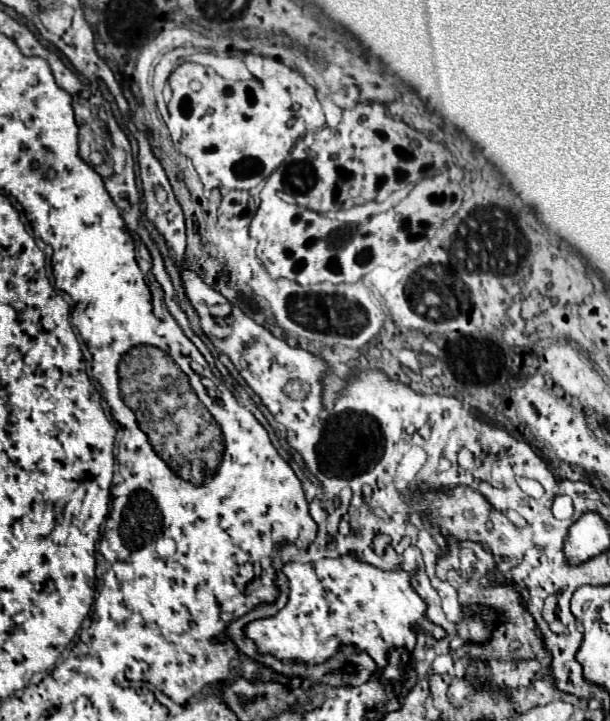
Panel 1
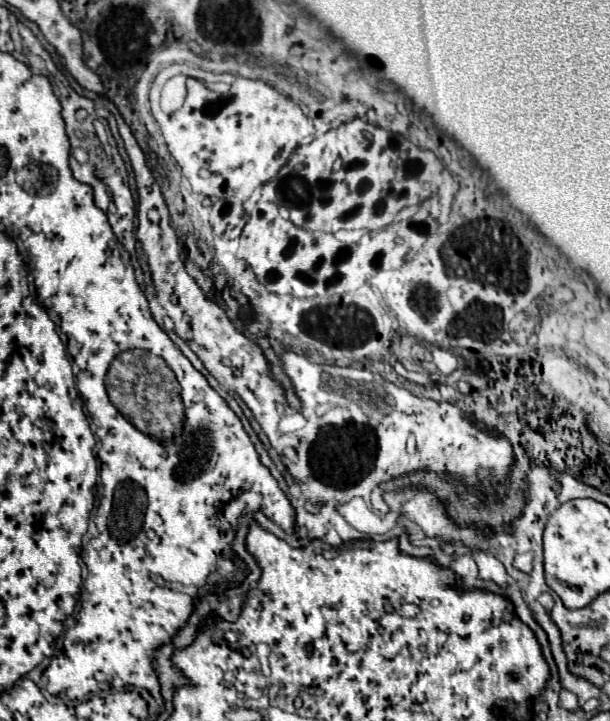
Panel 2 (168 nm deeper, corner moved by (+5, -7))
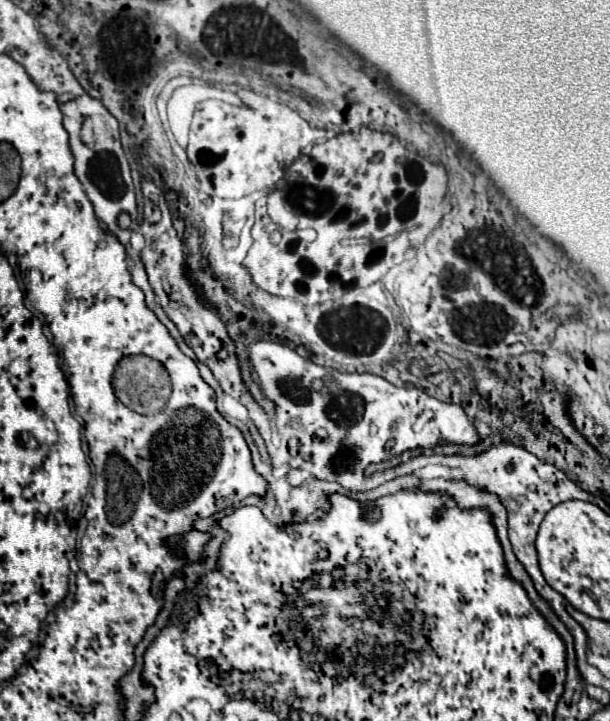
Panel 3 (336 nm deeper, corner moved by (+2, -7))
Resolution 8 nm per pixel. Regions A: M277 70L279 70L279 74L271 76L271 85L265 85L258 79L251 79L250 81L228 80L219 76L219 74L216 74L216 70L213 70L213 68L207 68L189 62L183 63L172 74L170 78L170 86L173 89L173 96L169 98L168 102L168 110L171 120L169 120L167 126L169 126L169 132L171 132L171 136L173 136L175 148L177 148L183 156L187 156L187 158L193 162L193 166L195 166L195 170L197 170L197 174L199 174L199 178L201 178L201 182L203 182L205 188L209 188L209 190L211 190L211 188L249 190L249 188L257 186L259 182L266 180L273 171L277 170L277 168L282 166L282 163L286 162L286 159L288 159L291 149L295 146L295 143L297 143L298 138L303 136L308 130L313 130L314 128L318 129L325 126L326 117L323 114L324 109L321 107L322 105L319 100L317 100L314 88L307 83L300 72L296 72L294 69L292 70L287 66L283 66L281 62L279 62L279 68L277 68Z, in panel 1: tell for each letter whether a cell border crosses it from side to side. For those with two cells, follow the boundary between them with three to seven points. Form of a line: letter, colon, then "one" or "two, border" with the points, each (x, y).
A: one

